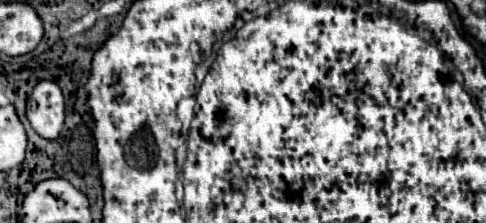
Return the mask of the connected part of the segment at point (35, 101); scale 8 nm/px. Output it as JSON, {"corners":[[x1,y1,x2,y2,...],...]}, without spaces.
{"corners":[[41,80,27,100,27,118,33,130,47,140,55,140,65,124,65,102,55,82]]}

